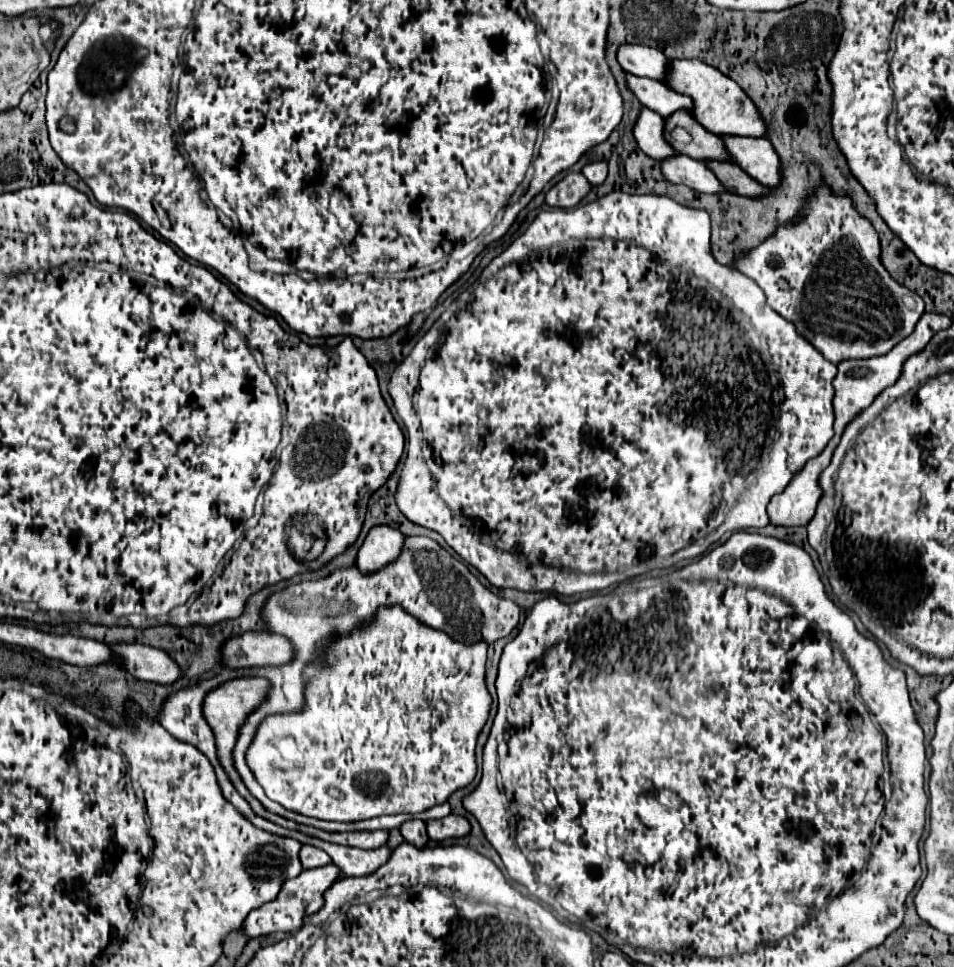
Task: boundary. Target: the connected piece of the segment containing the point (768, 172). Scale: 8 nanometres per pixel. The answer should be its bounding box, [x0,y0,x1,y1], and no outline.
[722,137,782,187]

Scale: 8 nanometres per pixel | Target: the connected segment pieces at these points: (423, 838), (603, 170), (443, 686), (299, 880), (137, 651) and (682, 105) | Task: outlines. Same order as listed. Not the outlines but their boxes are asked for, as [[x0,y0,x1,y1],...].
[[400,819,428,847],[582,161,608,185],[248,607,490,821],[242,865,342,937],[110,645,182,685],[626,73,692,119]]

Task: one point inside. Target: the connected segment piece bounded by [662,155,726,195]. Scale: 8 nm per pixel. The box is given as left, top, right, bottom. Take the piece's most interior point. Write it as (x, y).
(680, 169)

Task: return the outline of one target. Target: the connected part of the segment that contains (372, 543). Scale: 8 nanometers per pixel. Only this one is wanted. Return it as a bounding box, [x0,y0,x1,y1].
[358,527,404,575]

